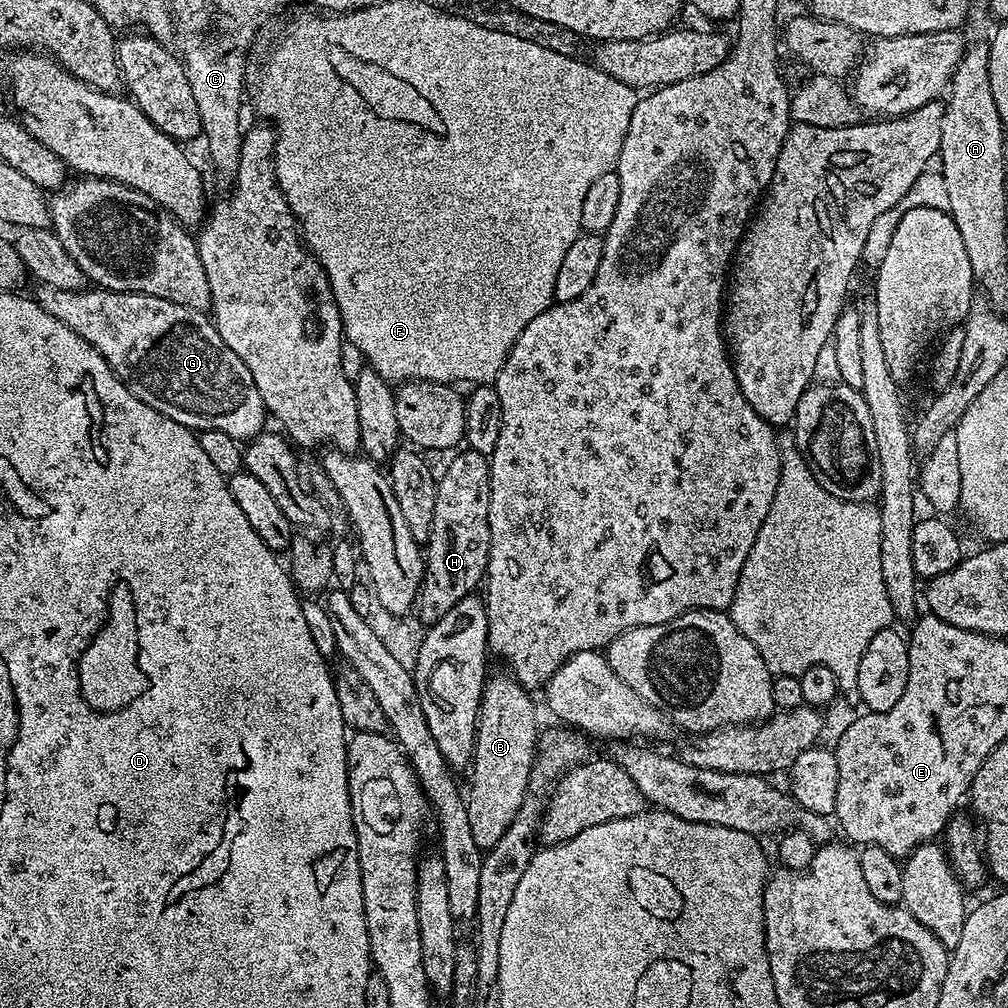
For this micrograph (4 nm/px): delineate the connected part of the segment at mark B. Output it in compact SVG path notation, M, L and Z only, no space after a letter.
M502 671L497 676L489 675L484 682L484 697L480 699L480 718L476 722L476 751L472 753L472 781L466 784L466 803L470 830L474 833L474 842L481 850L493 846L510 830L510 822L518 814L524 797L528 795L530 770L536 761L538 747L538 727L536 728L536 708L532 705L529 689L523 688L515 676Z

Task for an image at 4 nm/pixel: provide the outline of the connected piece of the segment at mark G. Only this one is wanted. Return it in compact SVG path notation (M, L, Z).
M40 284L37 289L37 292L34 293L34 299L37 304L42 306L42 310L46 310L48 314L54 314L54 318L58 318L58 322L70 326L70 330L74 330L74 334L78 334L83 340L90 342L90 346L94 346L94 350L98 350L98 354L102 354L102 358L110 366L113 374L138 399L146 402L146 406L158 410L166 418L170 418L182 426L191 428L197 433L202 433L206 430L222 430L222 434L230 434L230 438L234 438L237 442L247 442L253 436L259 436L261 432L265 431L266 424L264 424L264 420L266 421L266 409L262 402L262 394L258 394L258 386L254 386L254 378L250 374L246 362L242 362L242 358L238 358L238 354L234 354L234 350L230 350L230 346L226 346L222 342L215 323L201 309L187 308L178 302L170 302L166 298L158 298L157 296L147 296L141 292L110 292L107 288L99 286L85 286L79 292L75 292L74 290L58 290L49 284Z

